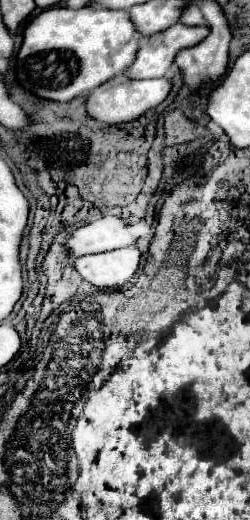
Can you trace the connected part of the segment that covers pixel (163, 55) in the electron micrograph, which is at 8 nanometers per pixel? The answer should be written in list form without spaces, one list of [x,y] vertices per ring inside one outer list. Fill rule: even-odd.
[[[174,24],[172,28],[144,38],[134,64],[126,70],[132,80],[162,78],[168,74],[176,54],[192,44],[202,42],[210,34],[208,26]]]

